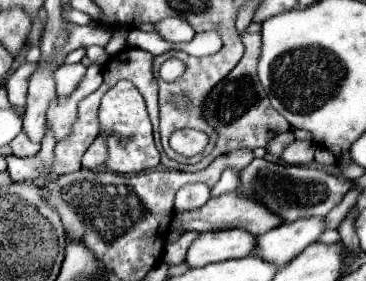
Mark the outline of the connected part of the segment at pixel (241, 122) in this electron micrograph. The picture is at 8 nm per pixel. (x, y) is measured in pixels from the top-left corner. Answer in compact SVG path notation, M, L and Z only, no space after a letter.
M244 34L242 42L246 46L246 52L244 52L242 60L238 62L238 66L220 84L216 84L214 92L210 92L206 96L204 106L202 106L202 114L204 114L206 122L218 134L214 152L208 154L208 156L204 156L198 164L180 164L176 160L170 160L164 154L164 150L162 150L162 164L166 168L182 170L182 172L196 172L196 170L206 168L214 158L218 158L222 154L228 154L232 150L238 150L238 148L250 148L250 150L254 150L254 148L262 148L262 146L266 148L266 144L276 134L290 130L288 120L284 120L284 116L280 116L270 106L270 100L268 100L268 96L266 96L266 92L264 92L258 76L256 76L256 64L258 64L258 56L260 56L260 34Z

